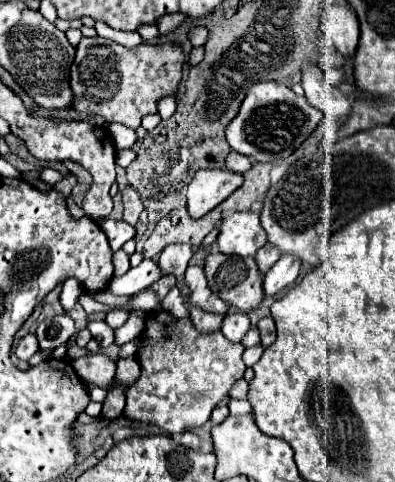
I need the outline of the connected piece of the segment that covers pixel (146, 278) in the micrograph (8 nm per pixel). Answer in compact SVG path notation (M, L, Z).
M144 258L140 266L136 268L130 268L124 276L116 276L108 290L114 294L114 296L132 296L140 290L144 290L148 284L160 280L162 274L160 274L160 268L156 264L156 260L148 260Z

